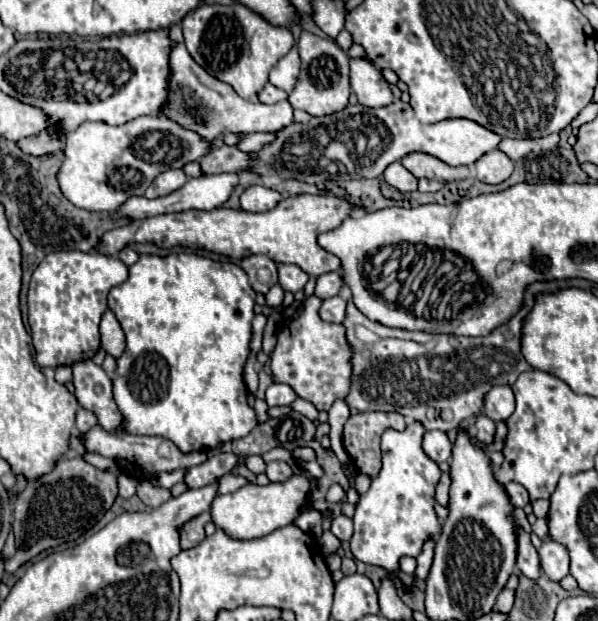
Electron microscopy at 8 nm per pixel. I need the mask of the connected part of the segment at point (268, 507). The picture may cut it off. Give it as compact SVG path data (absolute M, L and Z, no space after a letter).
M294 475L286 483L270 483L268 487L250 483L234 493L216 495L210 505L210 517L212 523L232 539L240 539L240 541L258 539L272 533L272 529L290 525L298 517L300 507L306 503L308 491L310 491L310 483L304 475Z

